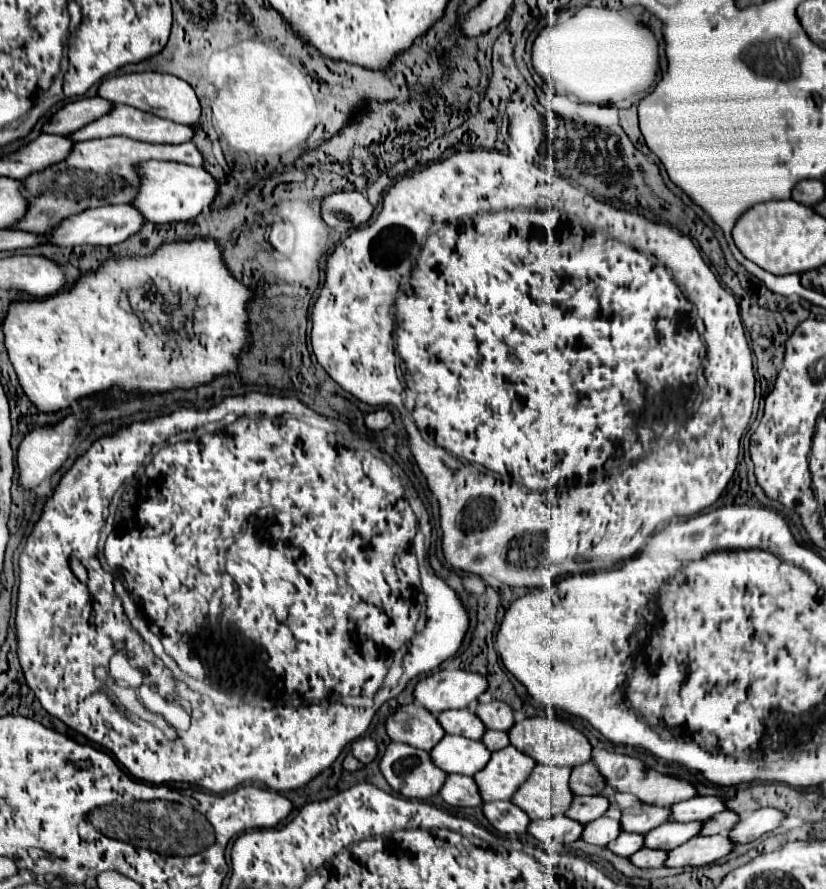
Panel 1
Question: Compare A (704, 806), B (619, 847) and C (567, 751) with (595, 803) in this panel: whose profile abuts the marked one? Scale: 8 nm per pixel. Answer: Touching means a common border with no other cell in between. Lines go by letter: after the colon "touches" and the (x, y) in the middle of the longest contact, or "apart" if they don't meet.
A: apart
B: apart
C: apart

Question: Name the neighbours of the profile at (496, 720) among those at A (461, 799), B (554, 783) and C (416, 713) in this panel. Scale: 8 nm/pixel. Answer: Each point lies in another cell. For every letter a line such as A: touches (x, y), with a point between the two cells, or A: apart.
A: apart
B: apart
C: apart

